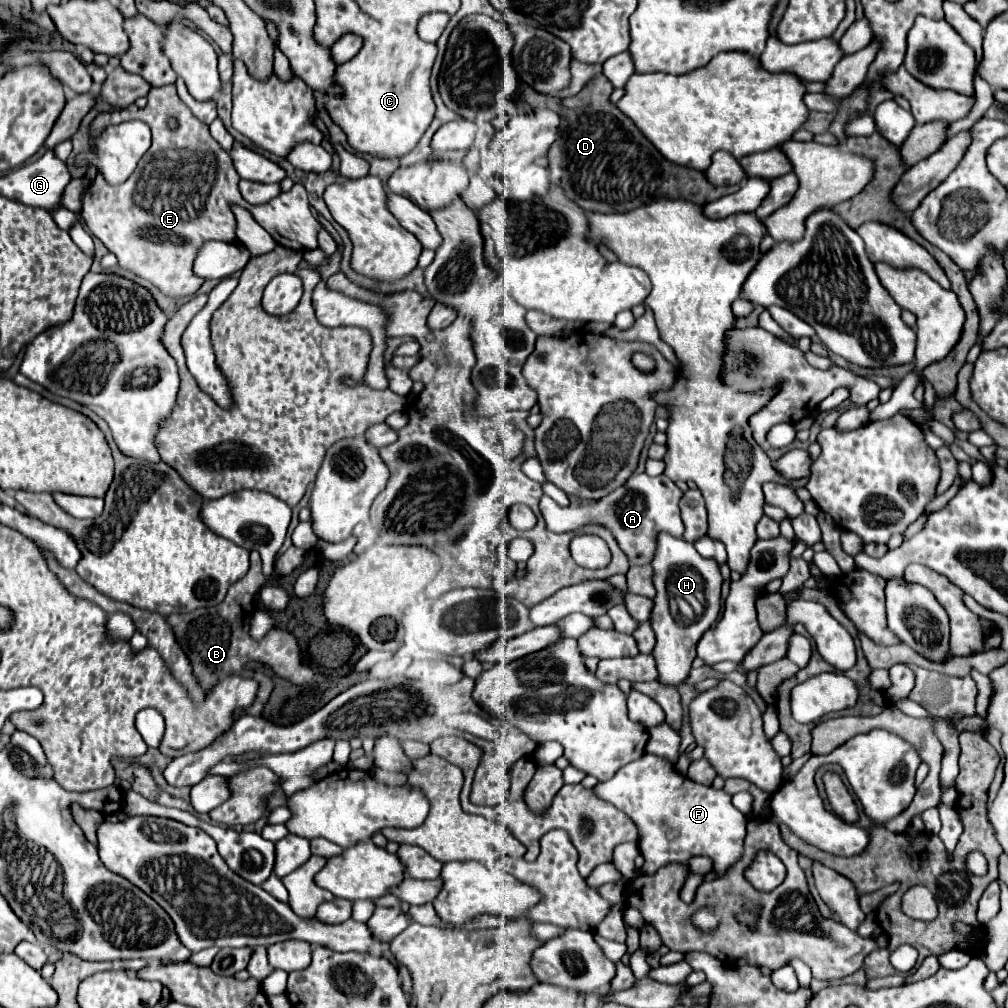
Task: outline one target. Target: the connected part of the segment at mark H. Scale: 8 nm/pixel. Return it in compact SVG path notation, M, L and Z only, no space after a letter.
M658 532L656 550L650 566L654 570L654 588L656 588L654 608L650 614L650 624L656 634L656 646L652 654L658 666L658 678L664 684L676 686L690 672L690 664L696 658L696 642L714 624L716 618L720 620L722 617L724 612L724 601L721 601L720 610L722 576L716 560L700 556L692 546L692 542L676 538L668 532Z

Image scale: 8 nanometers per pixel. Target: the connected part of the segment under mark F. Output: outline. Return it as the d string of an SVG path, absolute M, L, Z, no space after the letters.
M644 754L640 760L622 766L614 774L614 778L598 782L594 786L594 794L614 804L618 810L630 816L632 822L638 824L638 848L644 856L644 866L642 866L644 874L654 874L666 864L682 864L690 868L688 864L694 856L708 856L712 860L712 872L716 872L718 878L724 878L728 868L742 858L744 838L746 838L746 818L732 806L732 798L724 790L716 790L712 786L688 780L674 768L670 760L662 756Z

